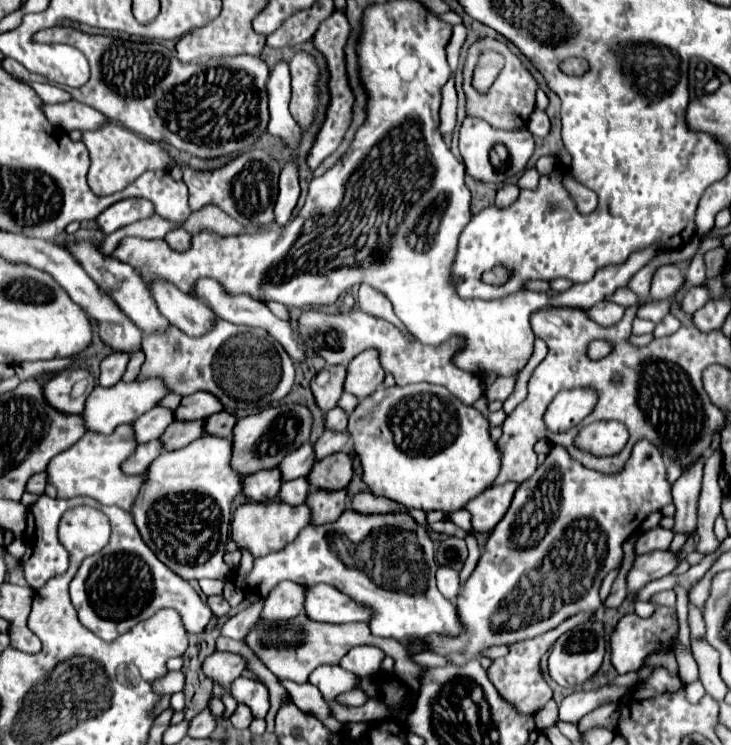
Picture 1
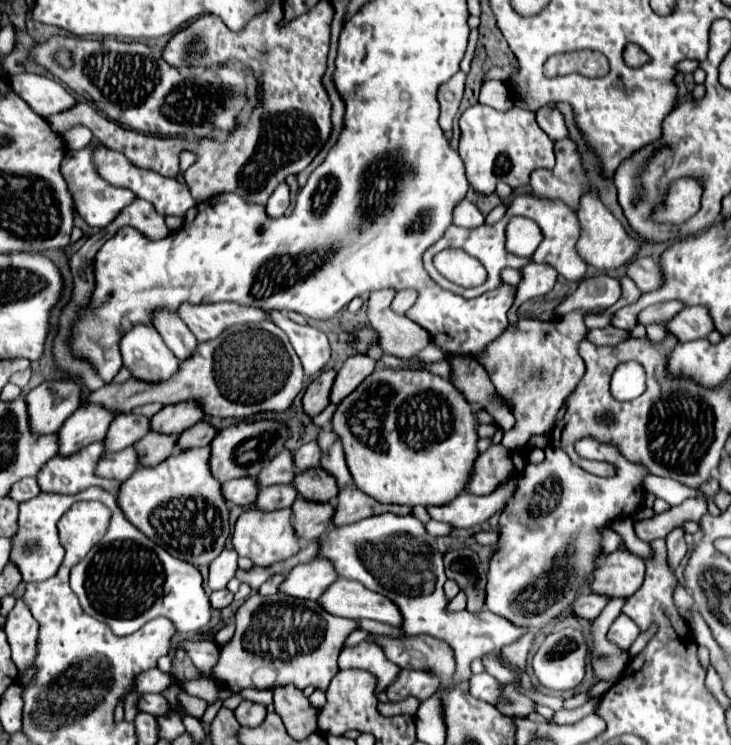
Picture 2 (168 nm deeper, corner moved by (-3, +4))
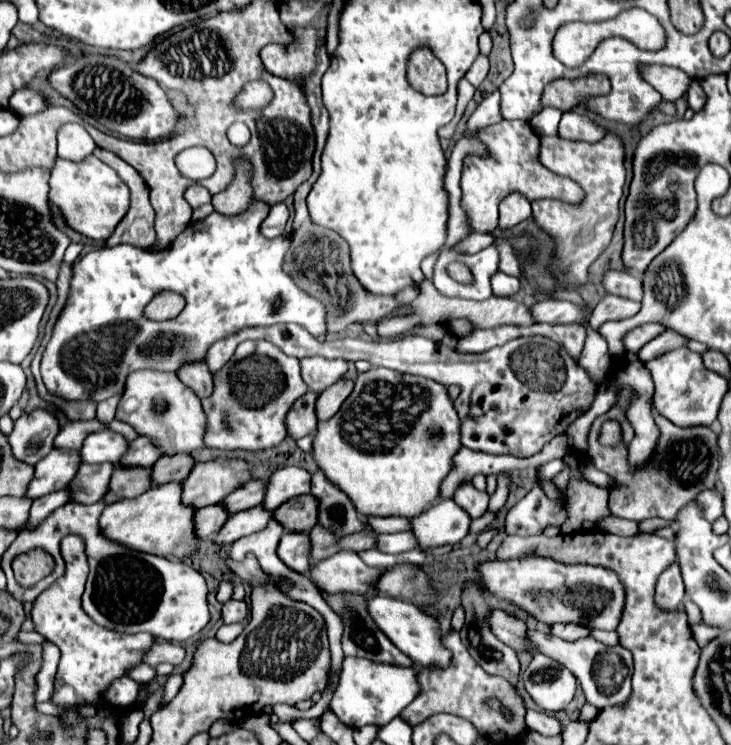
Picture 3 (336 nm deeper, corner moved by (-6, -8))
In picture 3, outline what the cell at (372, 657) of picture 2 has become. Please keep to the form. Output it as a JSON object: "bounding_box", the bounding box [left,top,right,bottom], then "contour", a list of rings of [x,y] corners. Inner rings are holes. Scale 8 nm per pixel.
{"bounding_box":[331,658,421,728],"contour":[[[345,658],[343,670],[339,676],[339,684],[331,698],[331,710],[337,718],[351,726],[361,728],[367,724],[385,726],[389,724],[399,712],[419,696],[421,688],[417,682],[417,670],[395,666],[395,664],[379,664],[367,658]]]}

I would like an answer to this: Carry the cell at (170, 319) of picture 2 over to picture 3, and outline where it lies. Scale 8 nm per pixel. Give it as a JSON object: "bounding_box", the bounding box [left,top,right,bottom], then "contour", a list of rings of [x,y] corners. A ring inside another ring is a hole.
{"bounding_box":[177,362,213,398],"contour":[[[199,362],[199,364],[189,364],[189,366],[183,366],[179,372],[177,372],[179,380],[183,384],[187,384],[187,388],[191,388],[199,398],[207,398],[213,390],[213,376],[207,368],[205,362]]]}

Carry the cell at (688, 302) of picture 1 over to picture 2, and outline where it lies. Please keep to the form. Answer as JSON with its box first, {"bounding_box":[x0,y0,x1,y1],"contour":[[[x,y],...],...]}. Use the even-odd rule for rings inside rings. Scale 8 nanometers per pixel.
{"bounding_box":[638,300,686,326],"contour":[[[678,300],[650,306],[650,308],[646,308],[646,310],[642,310],[642,312],[640,312],[638,322],[640,322],[640,324],[644,324],[644,326],[654,324],[654,322],[668,322],[668,320],[672,320],[672,316],[676,316],[684,306],[686,306],[686,304],[680,304]]]}

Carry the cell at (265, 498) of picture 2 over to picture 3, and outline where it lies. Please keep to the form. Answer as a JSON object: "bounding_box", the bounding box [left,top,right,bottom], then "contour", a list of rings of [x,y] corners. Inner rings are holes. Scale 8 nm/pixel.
{"bounding_box":[215,506,273,548],"contour":[[[261,506],[231,514],[223,524],[223,528],[217,532],[215,544],[221,548],[229,548],[235,540],[263,530],[271,518],[273,518],[273,512],[267,512]]]}

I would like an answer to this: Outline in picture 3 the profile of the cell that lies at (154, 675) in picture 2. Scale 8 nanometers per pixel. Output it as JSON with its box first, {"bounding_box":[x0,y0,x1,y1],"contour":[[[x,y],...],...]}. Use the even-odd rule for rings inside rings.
{"bounding_box":[105,676,139,708],"contour":[[[121,676],[121,678],[117,678],[117,680],[111,682],[111,686],[107,688],[105,698],[107,698],[107,702],[111,706],[125,708],[127,702],[131,704],[137,694],[139,694],[139,684],[133,682],[131,678],[127,678],[127,676]]]}

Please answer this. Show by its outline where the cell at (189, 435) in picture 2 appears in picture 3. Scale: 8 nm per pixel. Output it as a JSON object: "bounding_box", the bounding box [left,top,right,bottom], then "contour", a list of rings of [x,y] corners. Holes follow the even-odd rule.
{"bounding_box":[151,454,193,486],"contour":[[[187,454],[163,456],[153,464],[151,480],[155,480],[155,486],[167,482],[183,482],[187,478],[187,472],[191,472],[191,468],[193,468],[193,458]]]}

